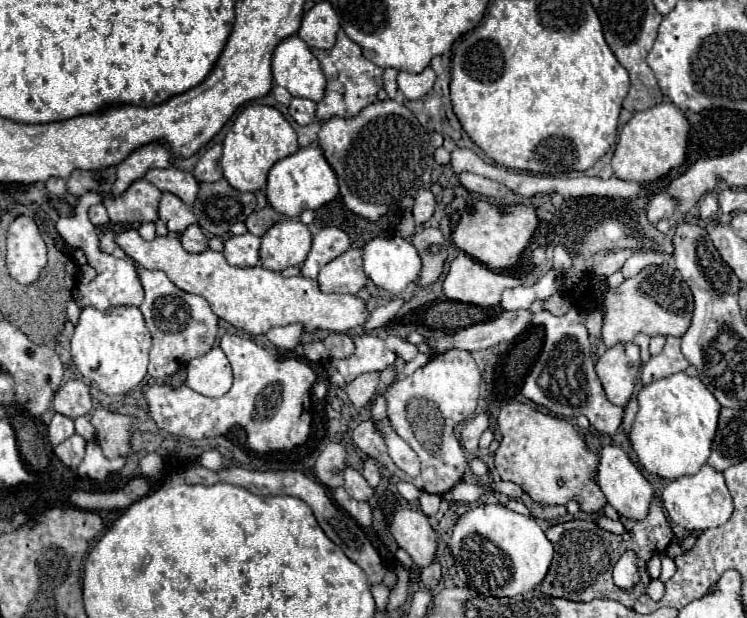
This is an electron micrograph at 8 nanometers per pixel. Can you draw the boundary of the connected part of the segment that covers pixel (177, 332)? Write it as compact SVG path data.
M134 262L134 266L138 270L138 278L146 294L140 312L154 338L150 348L148 374L152 378L166 378L172 376L178 368L186 366L192 358L206 354L214 346L214 334L218 332L218 316L210 310L208 302L202 296L180 290L172 280L168 280L164 272L146 270L138 262Z

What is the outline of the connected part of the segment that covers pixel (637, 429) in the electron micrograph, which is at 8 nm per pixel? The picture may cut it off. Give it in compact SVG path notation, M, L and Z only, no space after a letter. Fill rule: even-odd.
M678 372L642 386L638 392L638 402L640 410L628 436L644 470L666 480L696 474L710 456L720 414L718 400L710 394L710 390L706 390L700 378Z

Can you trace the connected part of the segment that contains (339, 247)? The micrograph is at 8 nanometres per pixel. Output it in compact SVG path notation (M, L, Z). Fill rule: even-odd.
M328 226L328 228L320 230L314 236L312 250L310 250L308 258L304 260L300 274L304 278L316 278L322 266L326 266L330 260L338 258L340 254L344 254L348 248L350 248L350 238L344 230L340 230L336 226Z

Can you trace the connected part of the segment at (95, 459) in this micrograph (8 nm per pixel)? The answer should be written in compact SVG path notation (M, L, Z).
M88 444L86 448L86 456L82 460L82 464L78 466L78 474L84 478L92 478L92 480L104 480L108 474L118 472L124 466L126 458L114 458L108 460L104 454L96 454L94 444Z

